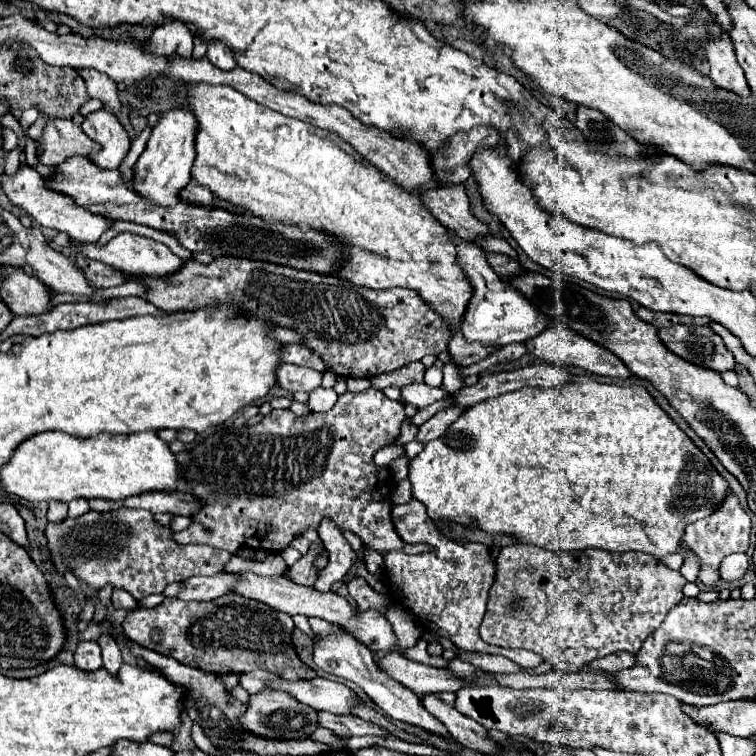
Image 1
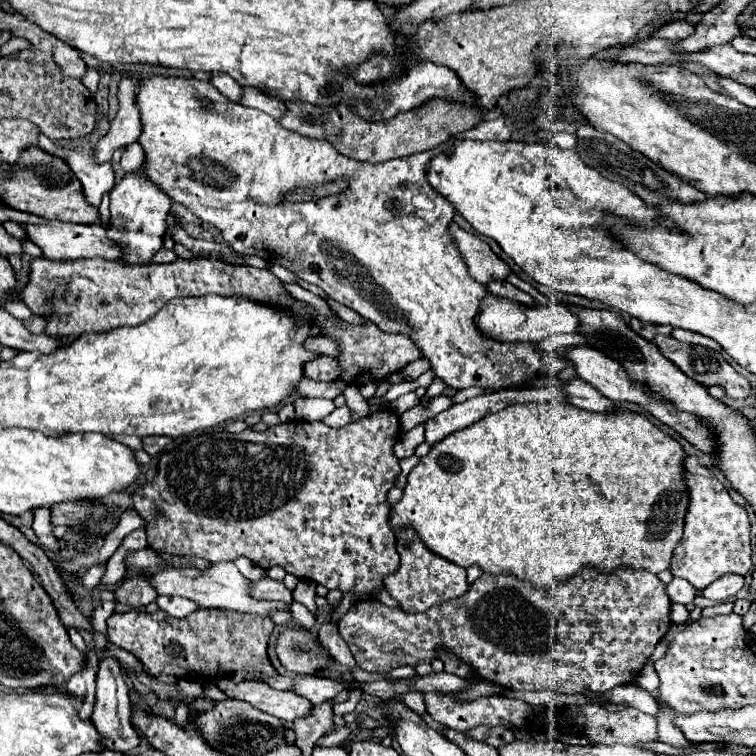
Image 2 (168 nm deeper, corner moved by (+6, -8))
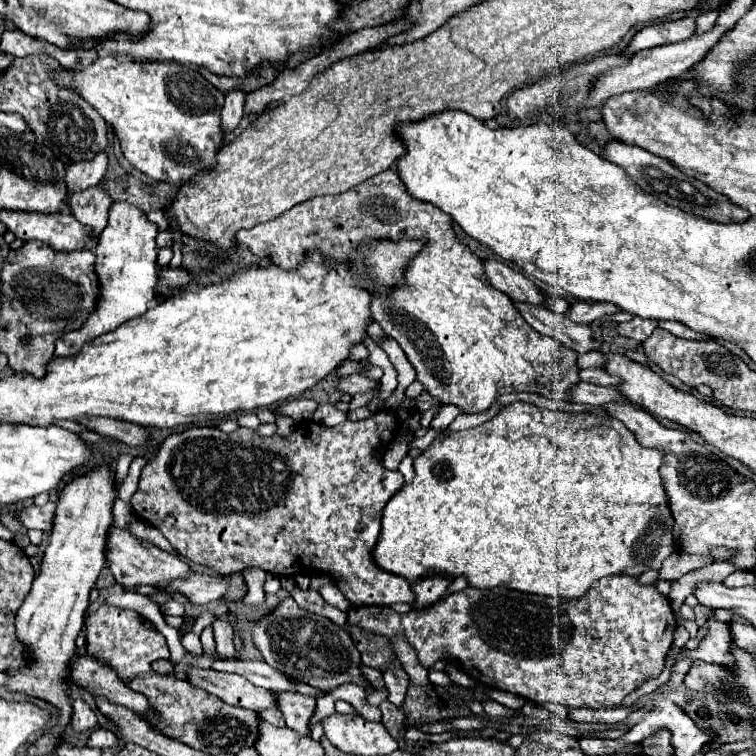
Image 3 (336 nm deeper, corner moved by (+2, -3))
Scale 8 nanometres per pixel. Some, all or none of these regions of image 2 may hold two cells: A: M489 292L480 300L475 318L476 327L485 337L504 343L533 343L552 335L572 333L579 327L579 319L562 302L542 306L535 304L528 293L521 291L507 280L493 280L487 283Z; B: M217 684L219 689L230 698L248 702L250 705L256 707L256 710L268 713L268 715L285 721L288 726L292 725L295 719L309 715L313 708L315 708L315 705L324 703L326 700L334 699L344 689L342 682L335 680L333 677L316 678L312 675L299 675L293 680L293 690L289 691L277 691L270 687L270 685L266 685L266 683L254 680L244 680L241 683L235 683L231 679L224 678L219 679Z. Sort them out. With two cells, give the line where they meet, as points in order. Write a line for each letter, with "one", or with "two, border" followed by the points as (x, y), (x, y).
A: two, border (489, 292), (523, 304), (535, 304)
B: two, border (292, 690), (302, 693), (315, 704)

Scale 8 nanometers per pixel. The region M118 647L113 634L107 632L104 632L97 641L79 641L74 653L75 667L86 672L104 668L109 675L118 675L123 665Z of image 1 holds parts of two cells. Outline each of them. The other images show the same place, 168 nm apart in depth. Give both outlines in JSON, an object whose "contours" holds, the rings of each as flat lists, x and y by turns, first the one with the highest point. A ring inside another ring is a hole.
{"contours":[[[104,632,101,637,97,639,97,643,99,643,101,647,104,670,108,671,109,675,118,675,123,661,118,643,116,643,113,634]],[[95,640,79,641,74,653,75,667,78,670,94,672,103,668,100,644]]]}

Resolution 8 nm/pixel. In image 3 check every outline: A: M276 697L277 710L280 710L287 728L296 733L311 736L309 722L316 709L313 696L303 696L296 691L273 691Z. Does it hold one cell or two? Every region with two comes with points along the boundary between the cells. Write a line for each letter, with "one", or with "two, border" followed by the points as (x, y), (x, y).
A: one

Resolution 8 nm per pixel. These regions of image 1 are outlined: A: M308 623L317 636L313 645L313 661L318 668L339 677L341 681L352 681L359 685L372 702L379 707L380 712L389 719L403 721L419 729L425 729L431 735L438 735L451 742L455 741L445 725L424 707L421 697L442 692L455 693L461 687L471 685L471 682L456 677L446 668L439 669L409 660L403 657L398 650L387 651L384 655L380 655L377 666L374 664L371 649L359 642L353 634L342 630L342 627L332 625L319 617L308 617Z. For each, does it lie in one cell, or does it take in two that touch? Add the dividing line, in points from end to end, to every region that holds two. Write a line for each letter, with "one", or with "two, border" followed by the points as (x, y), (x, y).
A: two, border (378, 665), (388, 674), (413, 690), (420, 698)

